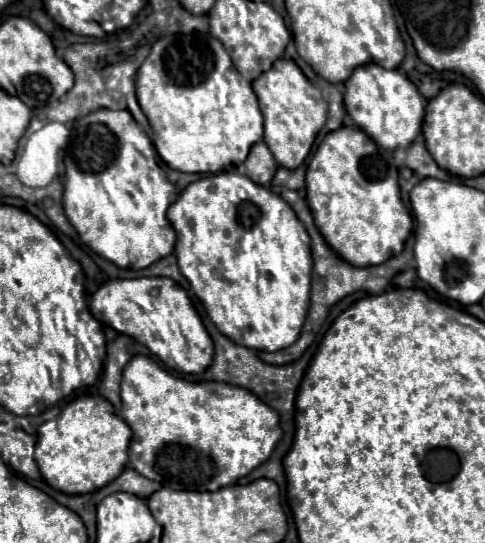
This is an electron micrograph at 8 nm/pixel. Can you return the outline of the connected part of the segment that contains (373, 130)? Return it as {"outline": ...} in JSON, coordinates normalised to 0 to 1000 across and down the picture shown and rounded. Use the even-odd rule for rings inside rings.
{"outline":[[[744,120],[711,149],[711,201],[724,219],[790,274],[843,271],[864,249],[876,210],[876,182],[860,160],[819,127],[802,131],[781,120]]]}

